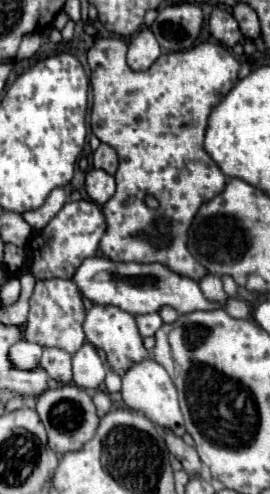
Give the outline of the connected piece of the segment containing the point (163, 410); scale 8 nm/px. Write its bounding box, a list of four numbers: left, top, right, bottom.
[122,360,184,436]

